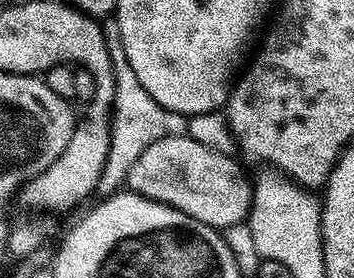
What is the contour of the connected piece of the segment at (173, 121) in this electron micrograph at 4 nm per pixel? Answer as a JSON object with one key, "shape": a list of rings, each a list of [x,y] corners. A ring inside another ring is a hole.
{"shape":[[[114,18],[104,19],[101,27],[116,76],[115,102],[111,120],[112,142],[111,148],[107,152],[103,177],[99,179],[98,187],[100,193],[107,194],[118,189],[126,181],[127,174],[135,160],[153,142],[165,137],[186,135],[188,117],[181,115],[179,112],[165,110],[141,86],[137,74],[133,71],[133,66],[129,66],[129,62],[125,58],[125,46],[121,46],[121,30]]]}

